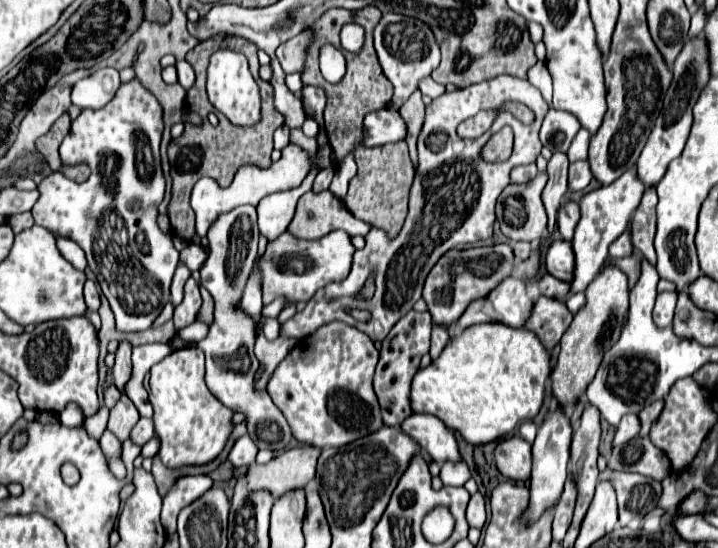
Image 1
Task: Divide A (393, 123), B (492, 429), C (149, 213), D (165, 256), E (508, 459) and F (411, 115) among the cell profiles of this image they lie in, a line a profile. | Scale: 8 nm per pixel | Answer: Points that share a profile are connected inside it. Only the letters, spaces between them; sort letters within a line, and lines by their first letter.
A
B
C D
E
F

